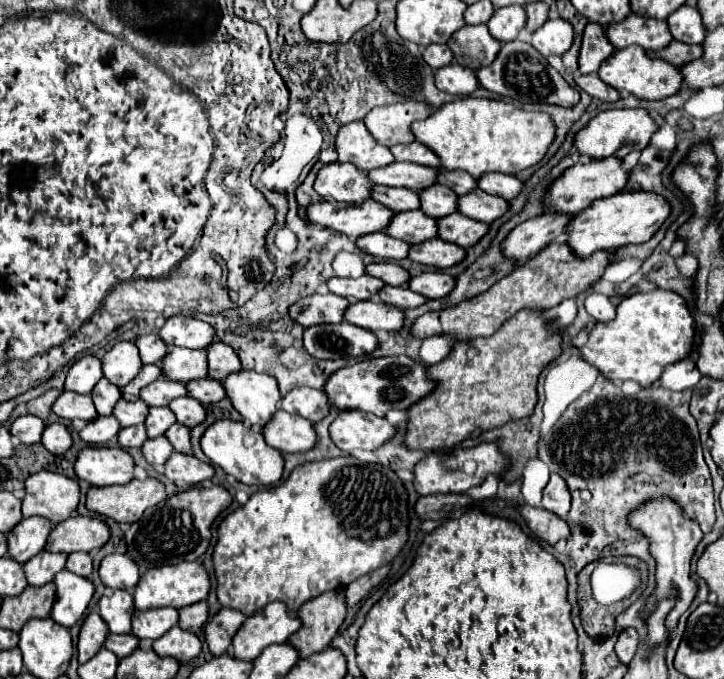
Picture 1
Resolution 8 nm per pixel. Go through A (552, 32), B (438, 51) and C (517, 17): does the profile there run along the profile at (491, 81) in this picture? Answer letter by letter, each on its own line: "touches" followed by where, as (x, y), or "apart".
A: touches (535, 48)
B: apart
C: touches (510, 40)

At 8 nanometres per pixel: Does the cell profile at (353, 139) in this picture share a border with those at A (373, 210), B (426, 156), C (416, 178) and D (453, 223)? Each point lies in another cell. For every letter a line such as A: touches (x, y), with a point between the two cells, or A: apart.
A: apart
B: touches (392, 154)
C: touches (381, 166)
D: apart

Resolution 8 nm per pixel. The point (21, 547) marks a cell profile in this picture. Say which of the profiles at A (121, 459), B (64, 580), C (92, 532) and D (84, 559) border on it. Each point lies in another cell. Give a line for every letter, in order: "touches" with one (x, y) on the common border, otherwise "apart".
A: apart
B: apart
C: touches (48, 537)
D: apart

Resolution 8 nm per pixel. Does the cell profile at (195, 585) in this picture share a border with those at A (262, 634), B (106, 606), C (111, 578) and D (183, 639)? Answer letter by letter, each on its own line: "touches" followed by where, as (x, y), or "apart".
A: apart
B: touches (133, 600)
C: touches (138, 583)
D: apart

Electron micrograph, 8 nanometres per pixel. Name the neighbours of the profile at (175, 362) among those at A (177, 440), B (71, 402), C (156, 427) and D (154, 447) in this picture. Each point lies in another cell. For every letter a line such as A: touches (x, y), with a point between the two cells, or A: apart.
A: apart
B: apart
C: apart
D: apart

